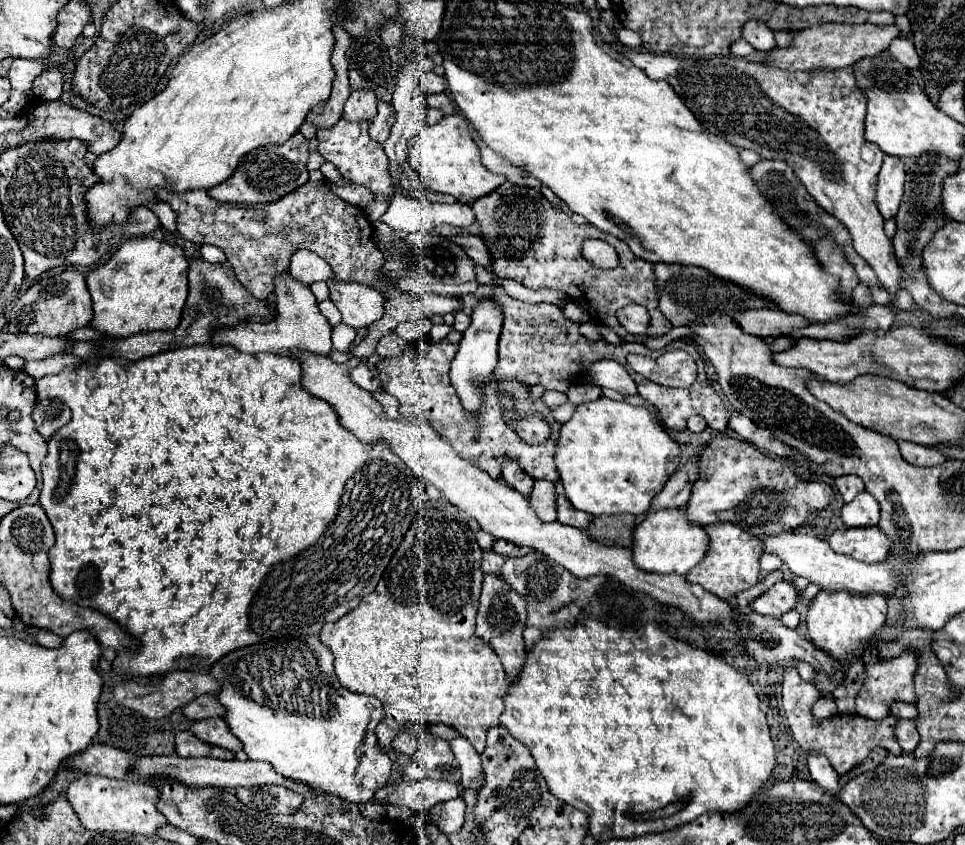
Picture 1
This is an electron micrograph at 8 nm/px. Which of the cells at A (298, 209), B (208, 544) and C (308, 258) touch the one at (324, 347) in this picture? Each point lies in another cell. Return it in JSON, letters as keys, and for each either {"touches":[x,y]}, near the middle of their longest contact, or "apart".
{"A":{"touches":[275,278]},"B":{"touches":[248,353]},"C":{"touches":[297,278]}}

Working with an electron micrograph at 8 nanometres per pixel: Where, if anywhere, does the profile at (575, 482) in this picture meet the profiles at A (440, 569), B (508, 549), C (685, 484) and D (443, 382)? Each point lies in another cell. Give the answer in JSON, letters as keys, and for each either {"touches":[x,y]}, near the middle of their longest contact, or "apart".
{"A":"apart","B":"apart","C":{"touches":[663,488]},"D":{"touches":[555,454]}}

